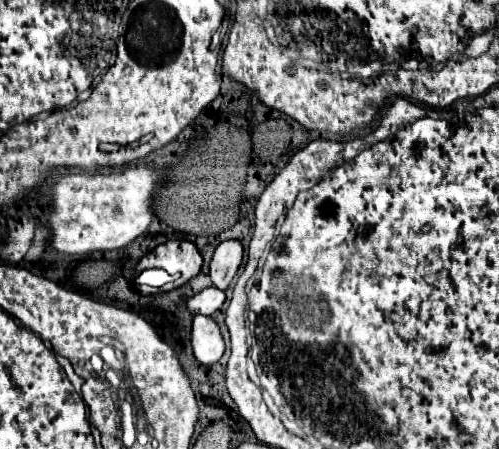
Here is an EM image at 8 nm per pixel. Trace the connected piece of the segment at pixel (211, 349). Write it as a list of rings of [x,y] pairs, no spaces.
[[[195,316],[193,318],[191,346],[193,346],[195,358],[205,366],[215,364],[223,356],[225,342],[223,342],[219,324],[211,316]]]

